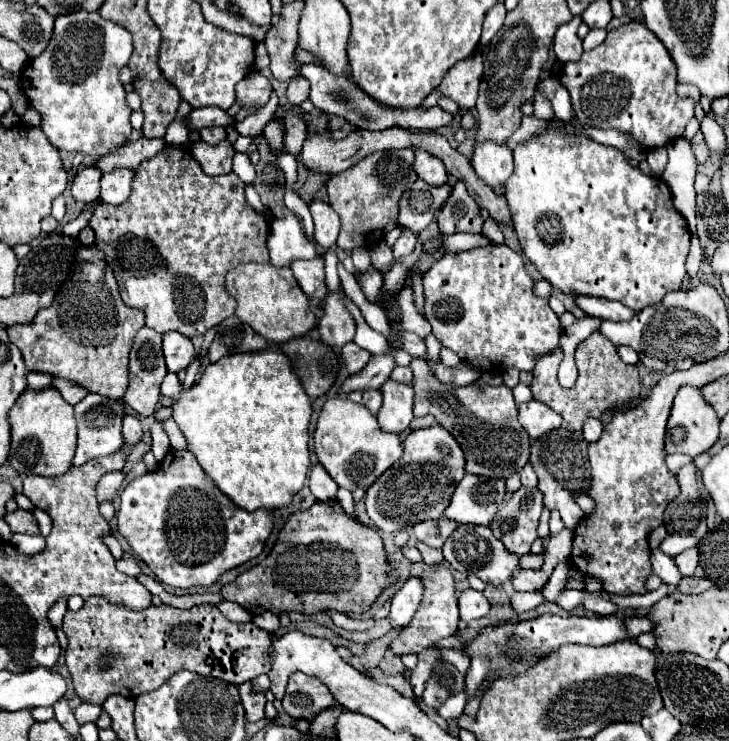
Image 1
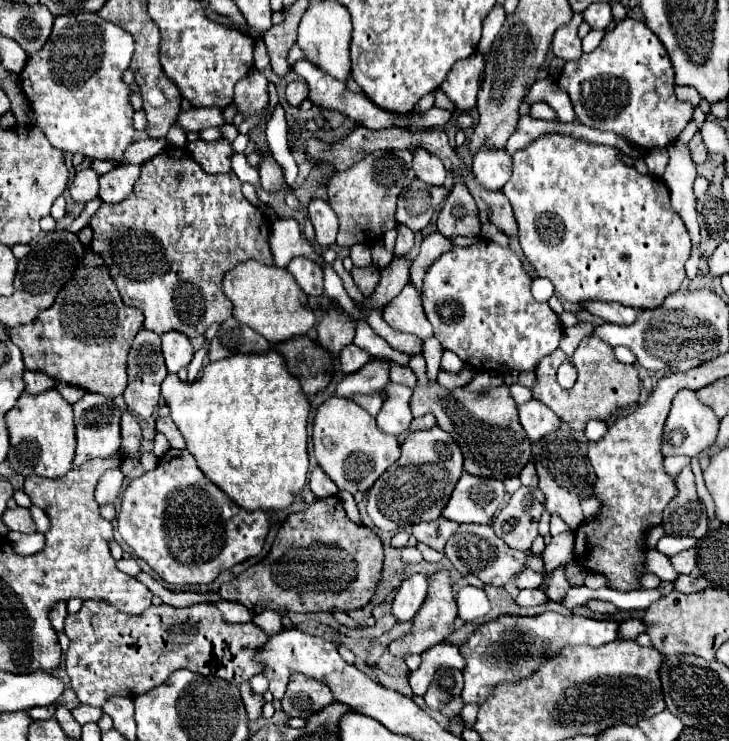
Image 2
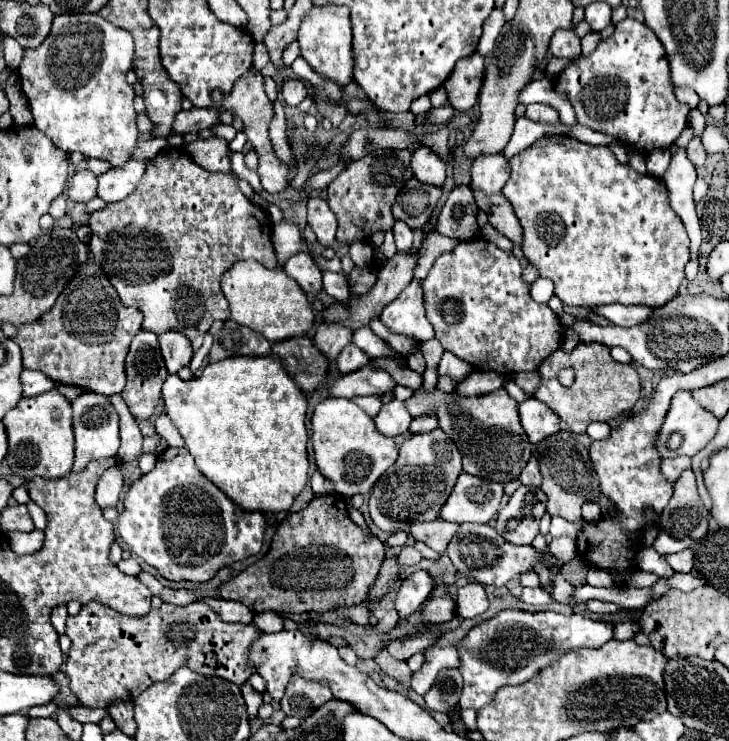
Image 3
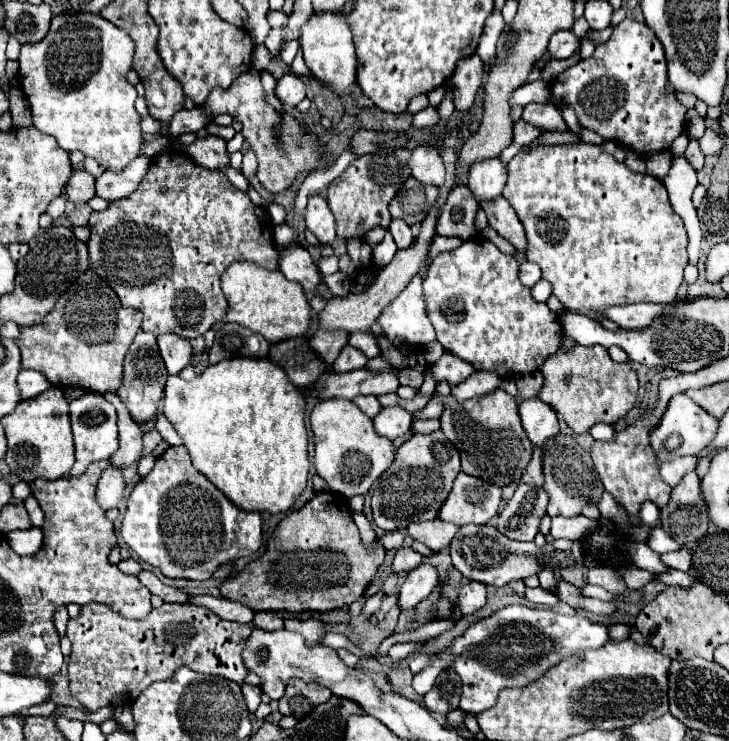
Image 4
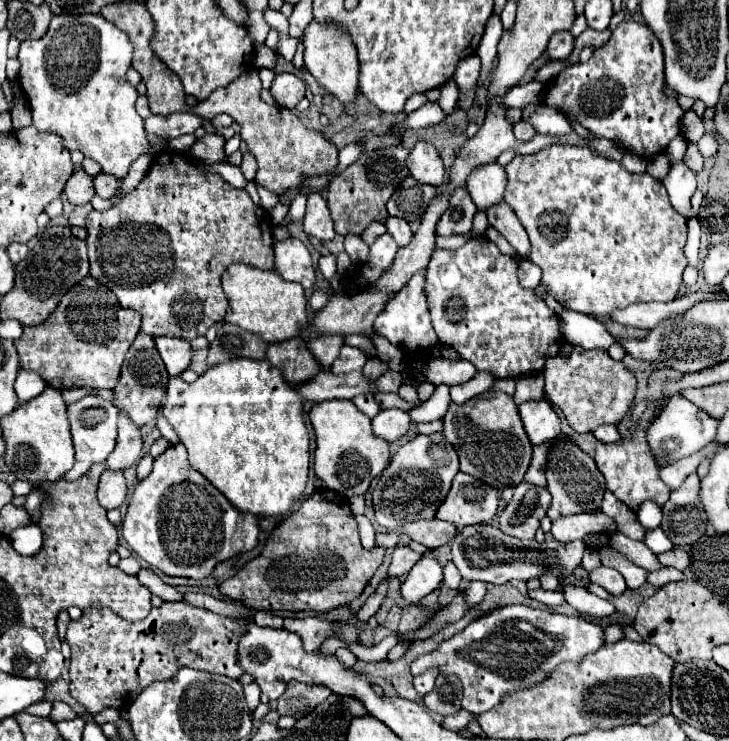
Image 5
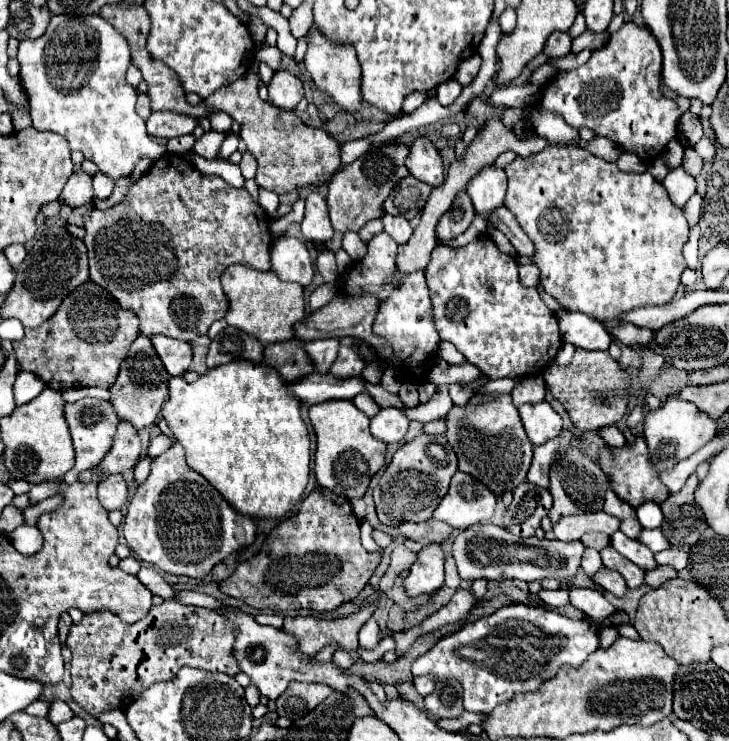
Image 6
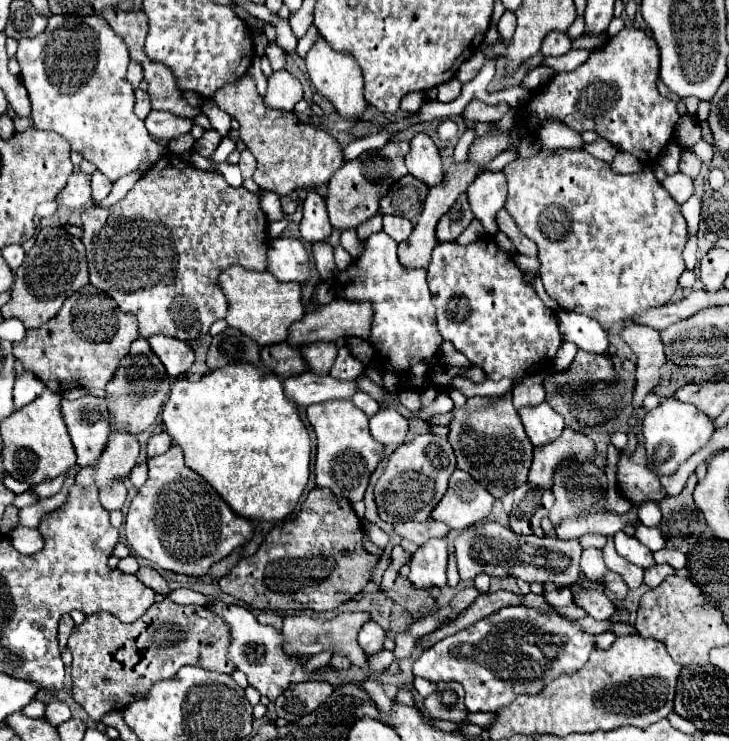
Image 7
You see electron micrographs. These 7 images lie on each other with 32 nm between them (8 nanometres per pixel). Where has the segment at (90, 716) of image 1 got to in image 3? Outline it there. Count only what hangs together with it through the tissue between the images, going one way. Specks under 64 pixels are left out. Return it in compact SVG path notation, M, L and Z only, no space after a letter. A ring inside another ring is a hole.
M76 706L76 708L66 708L68 710L68 714L70 714L70 718L74 718L74 720L78 720L78 722L94 722L94 724L100 724L100 720L108 714L108 710L106 708L96 708L96 710L92 710L92 708L84 708L84 706Z

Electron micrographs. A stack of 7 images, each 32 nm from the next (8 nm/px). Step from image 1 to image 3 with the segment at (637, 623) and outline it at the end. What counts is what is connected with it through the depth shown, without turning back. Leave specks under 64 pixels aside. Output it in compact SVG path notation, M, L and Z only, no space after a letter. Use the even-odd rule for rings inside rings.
M624 622L624 624L616 624L614 628L614 638L618 640L626 640L626 638L634 638L634 634L638 632L638 624L636 622Z

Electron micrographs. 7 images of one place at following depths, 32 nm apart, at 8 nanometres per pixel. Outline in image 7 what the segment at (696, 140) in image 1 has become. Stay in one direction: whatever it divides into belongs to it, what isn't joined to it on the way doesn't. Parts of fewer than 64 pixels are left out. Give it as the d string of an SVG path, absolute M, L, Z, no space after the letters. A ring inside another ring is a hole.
M684 150L682 156L680 156L680 172L690 176L690 178L696 178L700 174L700 160L694 156L694 152L690 150Z

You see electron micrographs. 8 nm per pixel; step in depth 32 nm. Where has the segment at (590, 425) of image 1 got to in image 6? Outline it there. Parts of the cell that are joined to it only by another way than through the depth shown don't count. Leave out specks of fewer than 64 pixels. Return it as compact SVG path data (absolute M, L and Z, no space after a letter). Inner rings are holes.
M614 426L602 428L602 438L604 438L610 446L614 446L614 448L624 448L624 446L626 446L626 436L624 436L618 428L614 428Z

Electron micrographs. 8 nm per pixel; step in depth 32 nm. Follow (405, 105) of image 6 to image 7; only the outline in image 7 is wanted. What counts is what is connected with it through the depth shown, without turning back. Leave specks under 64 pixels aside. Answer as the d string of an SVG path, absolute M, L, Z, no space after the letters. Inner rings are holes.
M410 92L400 100L400 110L418 112L422 104L424 104L424 92Z

